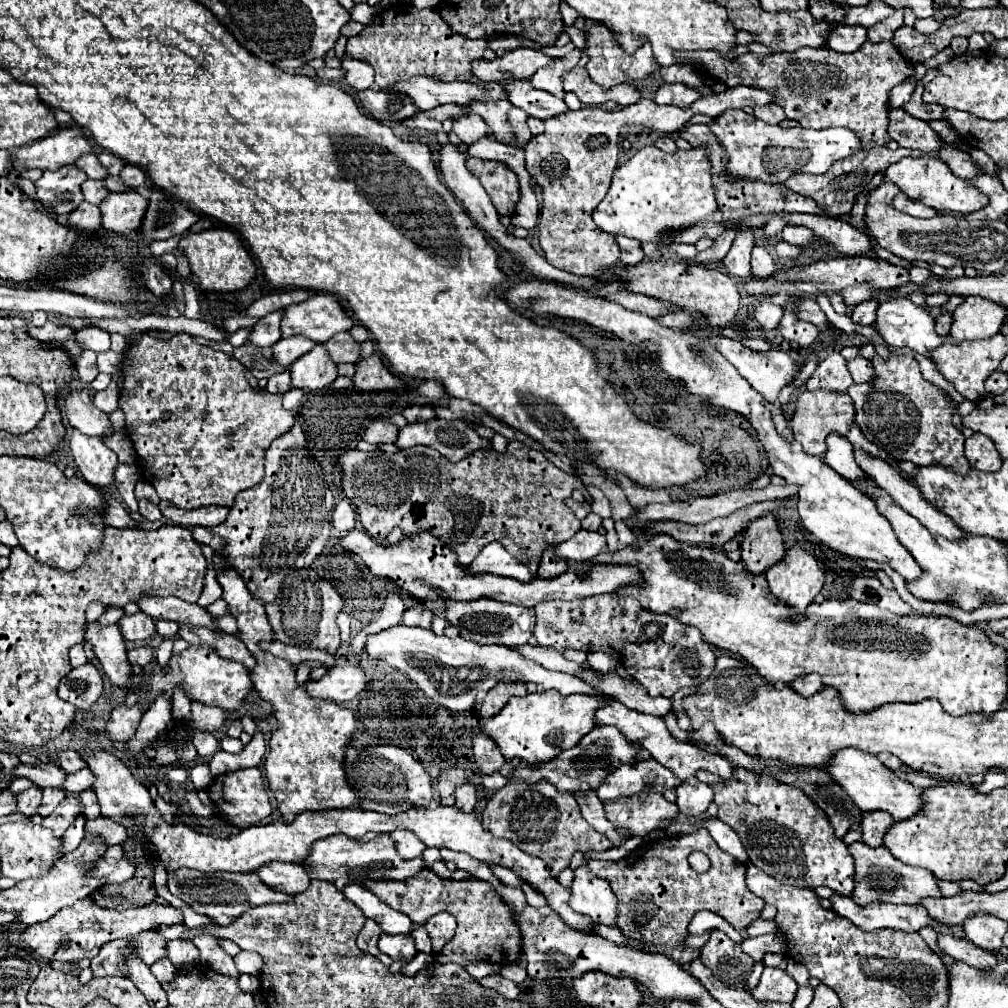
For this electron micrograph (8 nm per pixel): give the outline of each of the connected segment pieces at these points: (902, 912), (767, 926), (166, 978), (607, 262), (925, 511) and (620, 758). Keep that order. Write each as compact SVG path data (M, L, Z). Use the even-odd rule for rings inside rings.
M832 894L830 896L832 910L848 920L852 920L862 930L876 930L876 928L896 928L904 932L916 932L918 928L930 924L940 934L954 934L958 938L964 938L962 926L944 926L938 922L932 922L920 906L896 906L890 902L870 902L868 906L858 906L848 896Z
M756 920L752 922L752 926L748 926L748 930L744 930L748 936L760 936L760 934L770 934L776 932L776 922L766 922L766 920Z
M168 958L154 962L154 966L150 966L150 970L160 980L160 984L168 984L168 982L172 982L172 978L176 978L176 968L172 966L172 962Z
M734 86L724 90L722 94L702 96L688 108L660 106L652 100L640 100L614 112L606 112L602 108L582 108L544 120L546 130L538 136L532 136L524 146L526 170L532 178L538 180L538 186L542 190L542 212L538 230L544 258L552 266L578 276L598 276L600 272L620 264L620 248L616 238L592 224L590 212L590 208L594 210L594 206L608 192L610 178L618 162L620 126L640 125L656 132L672 134L678 132L694 114L706 114L714 118L728 108L754 108L770 102L772 94L768 94L766 90Z
M854 448L854 458L856 458L858 466L860 466L870 478L874 478L876 484L878 484L882 490L886 490L886 492L892 496L892 500L894 500L902 510L906 510L906 512L912 514L916 520L920 520L932 534L944 536L944 538L948 538L948 540L952 540L952 542L968 536L968 532L962 530L960 526L956 526L956 522L952 522L946 514L940 514L940 510L936 510L936 506L932 506L932 504L920 494L920 490L918 490L910 480L906 480L906 478L900 474L898 468L894 468L894 466L888 464L888 462L882 462L880 458L872 458L868 452L864 452L864 450L860 450L860 448Z
M598 722L594 726L594 730L590 730L572 750L564 750L548 762L518 766L512 774L512 782L524 780L528 784L536 784L540 780L548 780L548 782L554 782L556 790L568 792L568 794L596 790L596 786L600 786L600 782L604 782L604 778L608 778L608 774L612 774L612 770L616 770L616 766L634 764L638 760L636 758L638 750L642 750L640 742L636 742L636 744L628 742L628 738L624 738L624 734L620 734L620 730L616 730L616 726L604 726Z

